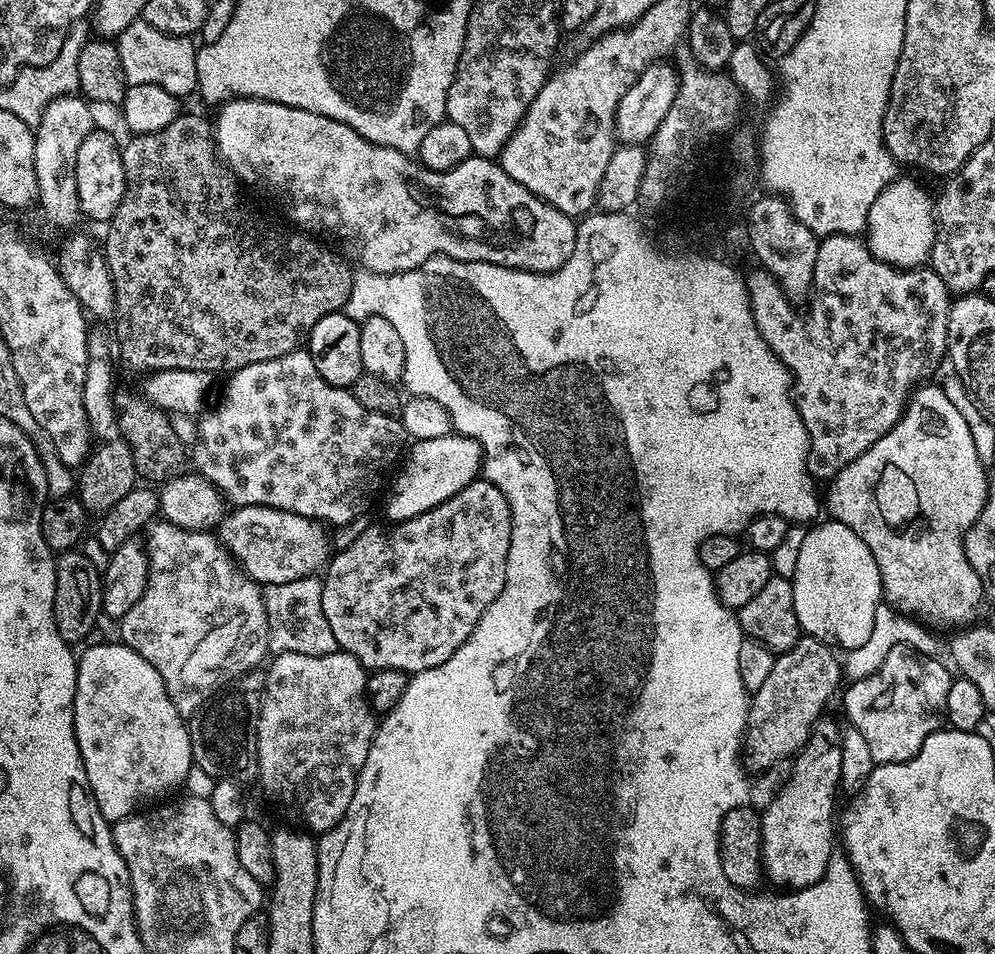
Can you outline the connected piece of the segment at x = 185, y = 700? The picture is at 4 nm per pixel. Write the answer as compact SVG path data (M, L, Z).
M156 522L147 529L146 547L148 550L148 587L144 589L142 598L138 598L138 602L134 602L134 606L130 606L130 610L121 620L118 621L120 628L119 639L127 646L132 648L138 654L142 654L142 658L146 658L146 662L150 662L150 666L154 666L154 670L158 670L158 674L162 678L162 682L166 686L166 690L170 694L170 698L174 702L174 706L180 711L181 716L191 717L211 696L215 696L225 686L237 681L246 672L253 671L257 667L256 664L263 656L269 655L268 651L268 619L266 618L266 606L264 605L264 593L261 585L257 584L237 561L232 559L232 553L221 544L211 531L192 531L190 529L182 529L177 525L167 522Z

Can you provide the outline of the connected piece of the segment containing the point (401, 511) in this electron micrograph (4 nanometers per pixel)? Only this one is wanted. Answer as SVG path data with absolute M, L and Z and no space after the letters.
M453 434L418 440L411 446L413 448L407 449L403 461L404 469L397 474L396 481L392 484L392 493L388 496L388 516L392 522L409 520L418 514L426 514L426 510L437 508L472 483L482 472L484 450L479 442L469 436Z

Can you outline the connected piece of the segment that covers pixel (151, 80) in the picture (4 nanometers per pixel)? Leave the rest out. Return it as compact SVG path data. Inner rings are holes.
M143 18L122 30L115 41L122 58L124 76L129 84L153 84L170 90L177 98L185 98L197 91L196 50L197 45L187 36L171 36L162 30L154 30Z

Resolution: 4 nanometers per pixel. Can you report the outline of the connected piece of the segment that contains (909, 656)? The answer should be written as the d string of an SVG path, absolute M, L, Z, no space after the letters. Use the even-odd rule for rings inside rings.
M911 646L894 648L873 673L861 680L851 681L847 685L849 688L843 689L847 723L858 729L862 738L866 738L866 746L870 746L870 754L876 764L904 764L920 753L930 734L941 731L946 720L946 694L950 694L953 679L954 676L934 658L916 652Z

